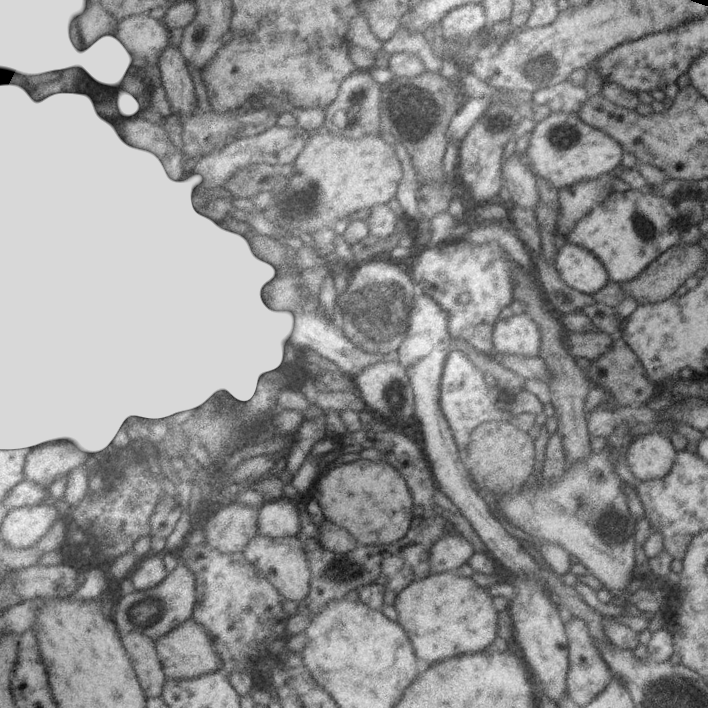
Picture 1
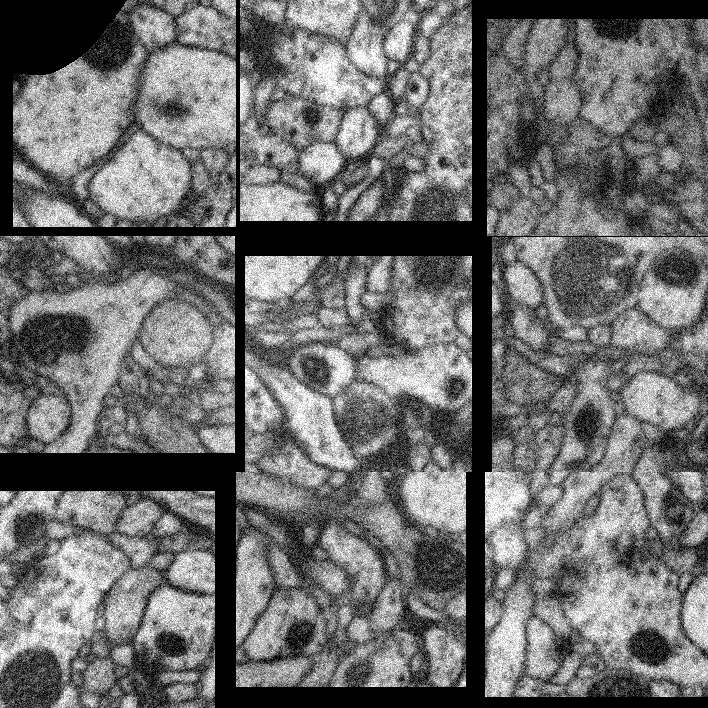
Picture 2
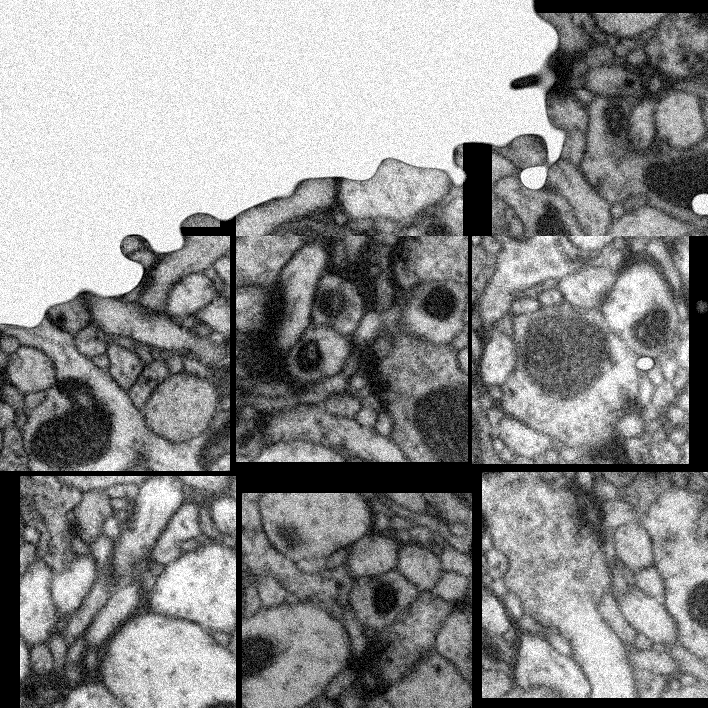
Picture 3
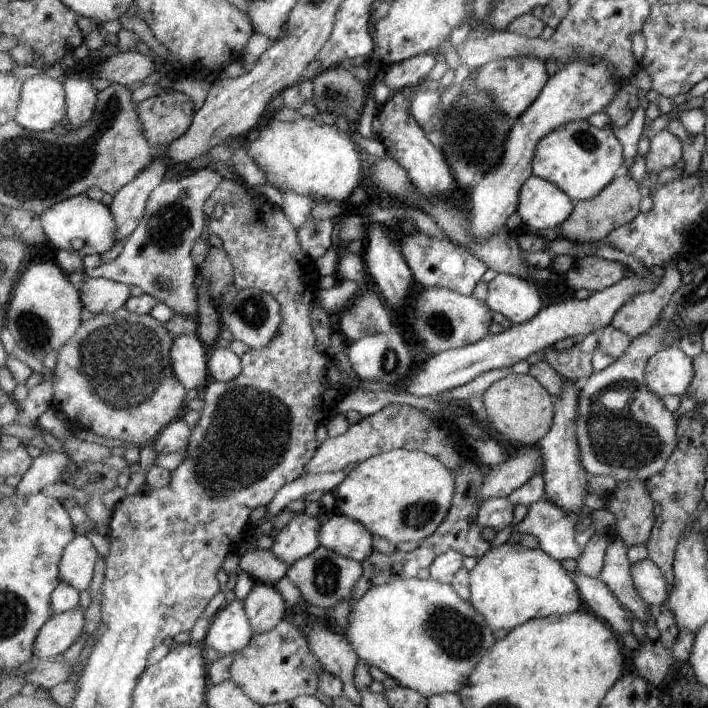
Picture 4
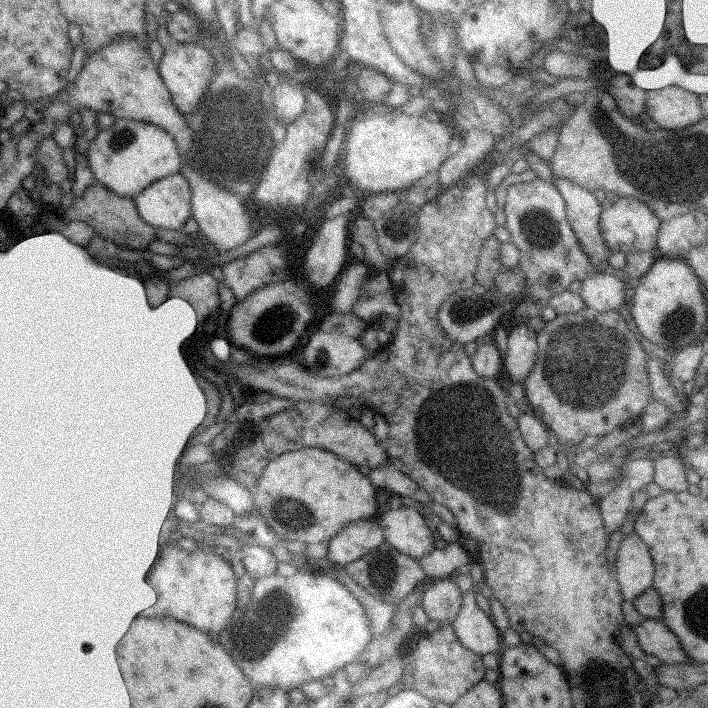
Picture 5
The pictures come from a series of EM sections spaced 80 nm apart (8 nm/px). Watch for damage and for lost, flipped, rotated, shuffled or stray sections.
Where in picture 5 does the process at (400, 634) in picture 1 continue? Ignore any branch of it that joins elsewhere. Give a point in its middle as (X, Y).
(300, 628)

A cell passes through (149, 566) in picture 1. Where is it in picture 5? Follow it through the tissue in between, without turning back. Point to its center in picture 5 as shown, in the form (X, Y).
(473, 630)

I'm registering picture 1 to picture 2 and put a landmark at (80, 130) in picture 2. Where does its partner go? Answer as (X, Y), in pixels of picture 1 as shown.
(468, 693)

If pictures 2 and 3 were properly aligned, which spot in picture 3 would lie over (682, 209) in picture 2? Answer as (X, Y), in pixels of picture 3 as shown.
(682, 404)

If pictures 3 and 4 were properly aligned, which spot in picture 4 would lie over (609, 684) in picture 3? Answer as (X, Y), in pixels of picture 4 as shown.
(107, 695)

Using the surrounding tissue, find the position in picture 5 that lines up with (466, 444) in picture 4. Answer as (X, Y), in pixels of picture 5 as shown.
(241, 444)

